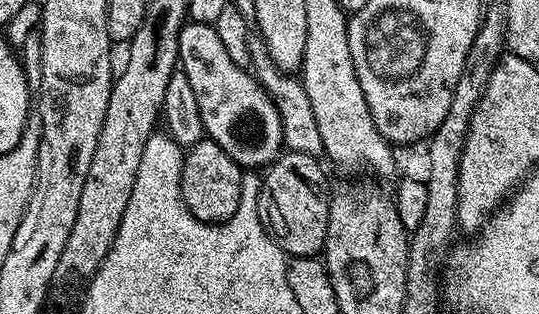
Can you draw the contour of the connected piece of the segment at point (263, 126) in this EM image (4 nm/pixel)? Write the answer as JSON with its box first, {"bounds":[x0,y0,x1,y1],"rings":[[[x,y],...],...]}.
{"bounds":[178,21,284,168],"rings":[[[193,21],[183,25],[179,37],[178,65],[189,78],[190,87],[197,96],[206,137],[221,144],[221,148],[229,152],[240,168],[270,166],[284,149],[281,120],[275,102],[250,69],[233,64],[214,25]]]}

